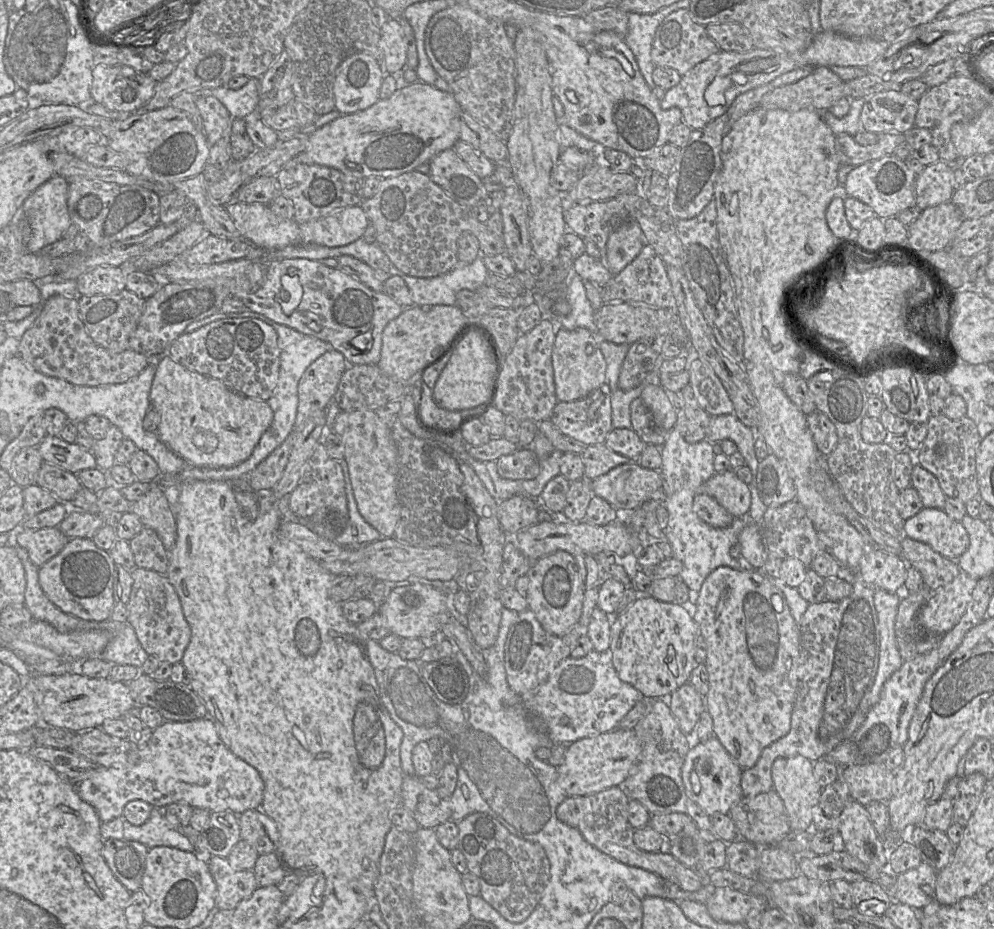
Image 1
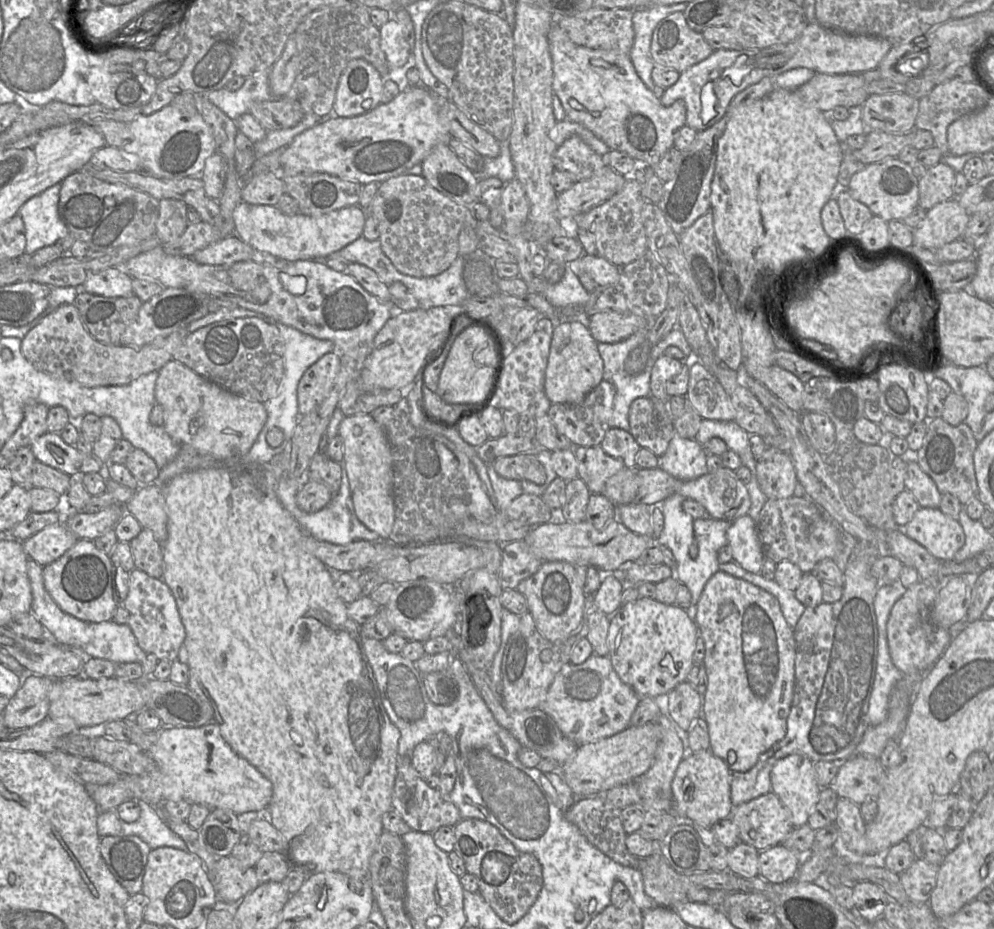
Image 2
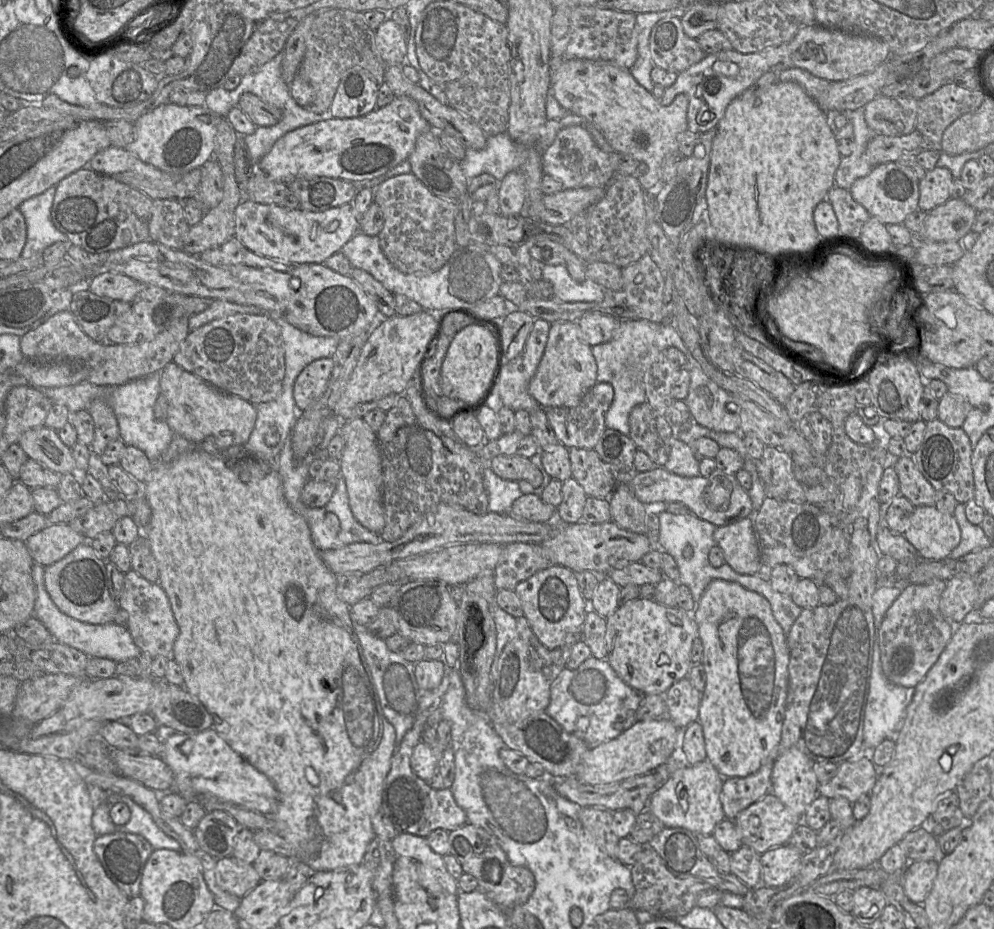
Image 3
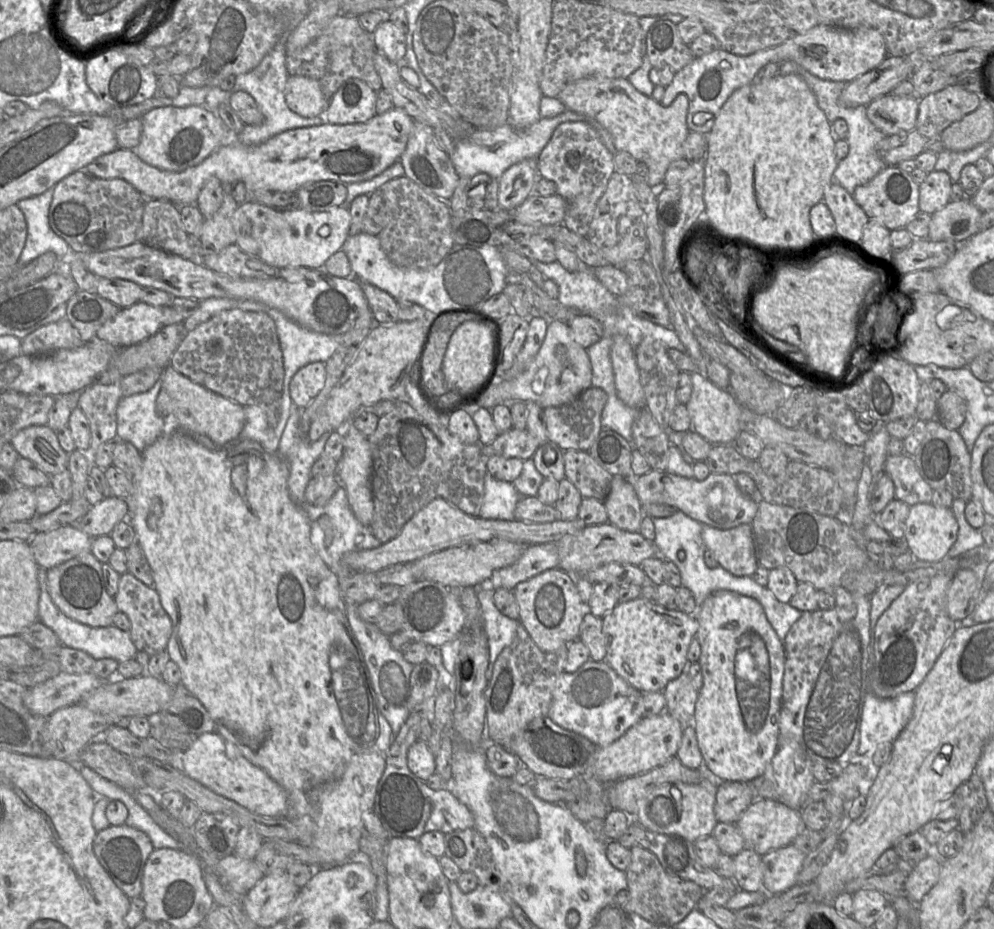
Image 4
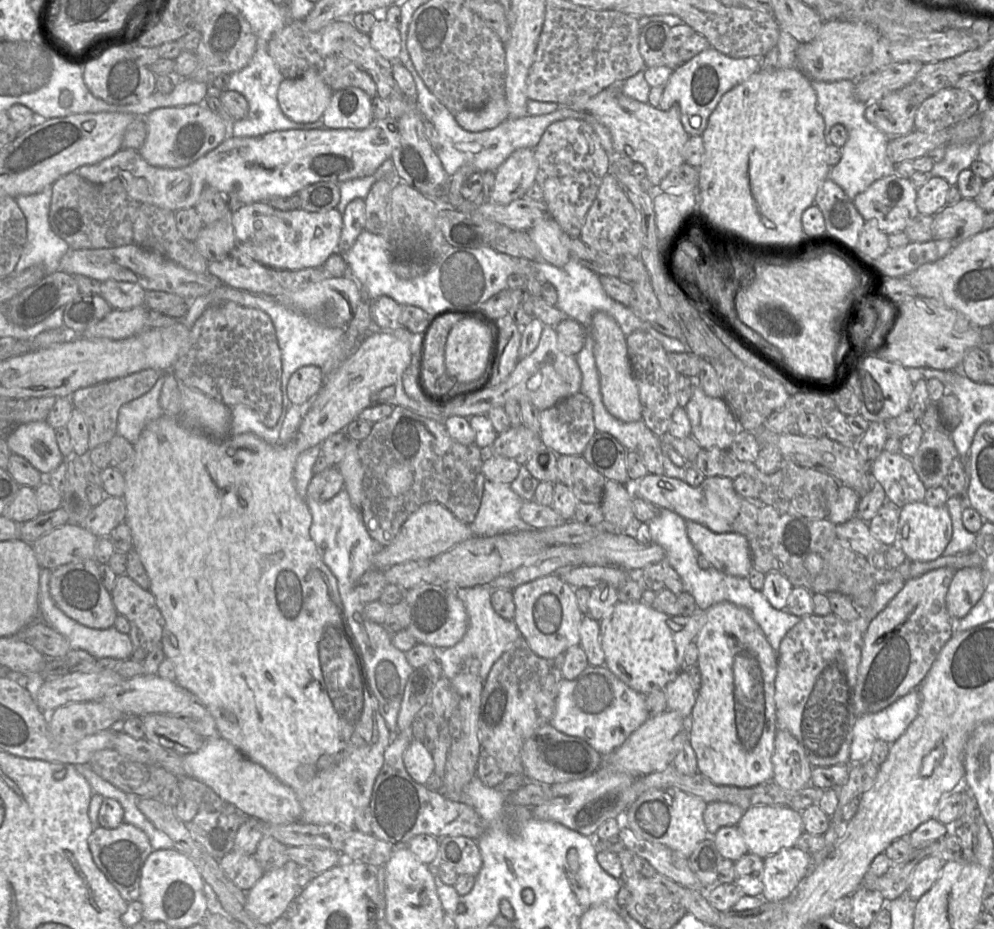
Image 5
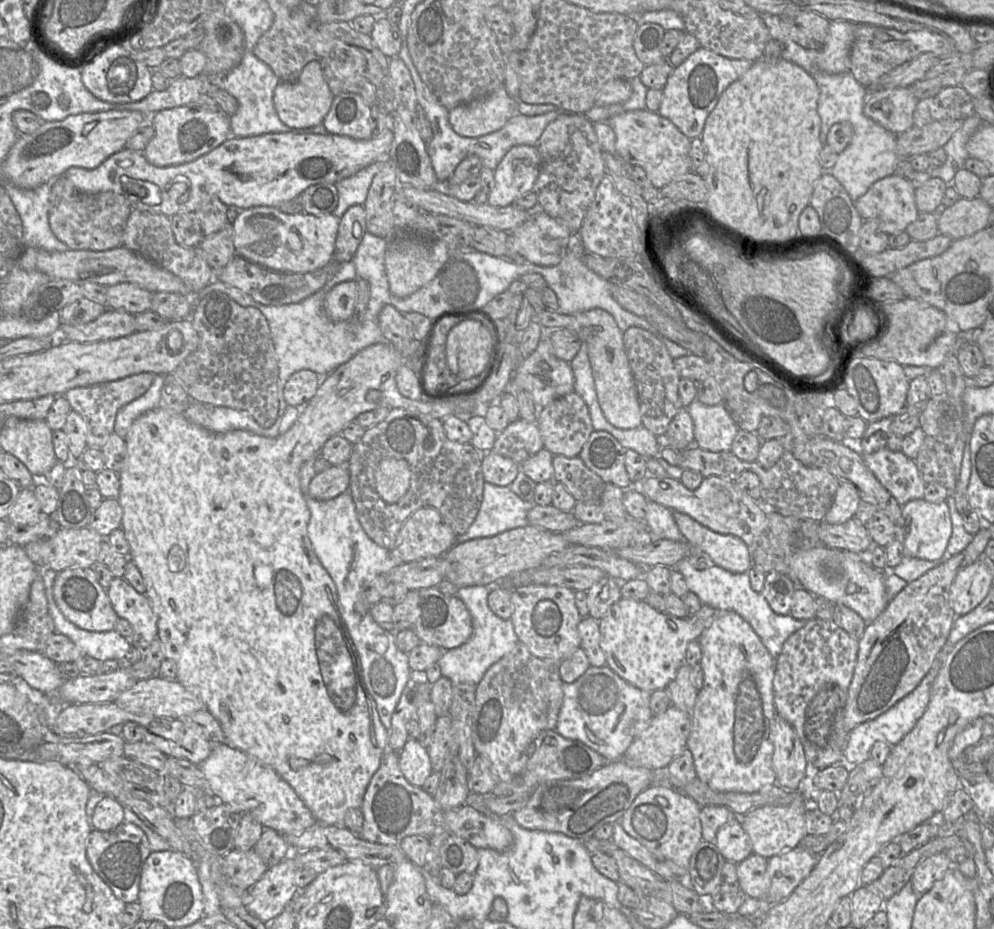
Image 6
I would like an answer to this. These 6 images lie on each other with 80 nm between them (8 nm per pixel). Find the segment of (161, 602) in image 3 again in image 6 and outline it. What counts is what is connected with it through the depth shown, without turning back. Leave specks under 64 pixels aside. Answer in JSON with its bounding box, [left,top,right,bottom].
[106,577,158,650]

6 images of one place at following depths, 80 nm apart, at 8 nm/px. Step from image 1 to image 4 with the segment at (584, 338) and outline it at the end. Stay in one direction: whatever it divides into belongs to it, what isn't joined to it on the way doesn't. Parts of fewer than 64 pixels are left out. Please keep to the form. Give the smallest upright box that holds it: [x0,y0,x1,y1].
[474,319,592,409]

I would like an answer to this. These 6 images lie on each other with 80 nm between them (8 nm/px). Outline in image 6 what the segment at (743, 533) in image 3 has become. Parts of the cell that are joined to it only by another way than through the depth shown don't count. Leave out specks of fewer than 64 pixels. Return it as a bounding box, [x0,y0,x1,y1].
[673,512,752,573]

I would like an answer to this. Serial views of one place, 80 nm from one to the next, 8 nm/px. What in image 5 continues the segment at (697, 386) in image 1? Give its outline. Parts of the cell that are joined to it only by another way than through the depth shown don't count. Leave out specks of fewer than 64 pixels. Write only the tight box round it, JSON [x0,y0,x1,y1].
[685,380,740,449]

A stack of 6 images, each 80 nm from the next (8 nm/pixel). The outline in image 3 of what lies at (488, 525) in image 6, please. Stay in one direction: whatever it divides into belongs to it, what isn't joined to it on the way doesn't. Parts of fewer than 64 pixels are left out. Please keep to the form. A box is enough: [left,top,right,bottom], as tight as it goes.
[483,463,523,513]

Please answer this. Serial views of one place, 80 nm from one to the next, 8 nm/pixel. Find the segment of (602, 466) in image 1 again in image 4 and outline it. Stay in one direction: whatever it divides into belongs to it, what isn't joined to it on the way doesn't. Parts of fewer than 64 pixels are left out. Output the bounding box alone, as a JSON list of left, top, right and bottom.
[563,449,613,501]

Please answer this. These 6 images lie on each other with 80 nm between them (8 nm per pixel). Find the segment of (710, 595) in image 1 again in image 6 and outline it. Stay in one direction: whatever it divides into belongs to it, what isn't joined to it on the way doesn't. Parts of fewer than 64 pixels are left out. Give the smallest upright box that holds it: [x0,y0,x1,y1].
[687,611,776,793]

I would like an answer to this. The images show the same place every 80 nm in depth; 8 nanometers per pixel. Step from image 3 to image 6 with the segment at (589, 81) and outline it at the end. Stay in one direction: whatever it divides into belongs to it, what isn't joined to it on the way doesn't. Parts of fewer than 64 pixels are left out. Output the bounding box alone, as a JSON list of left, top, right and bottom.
[608,109,692,189]

